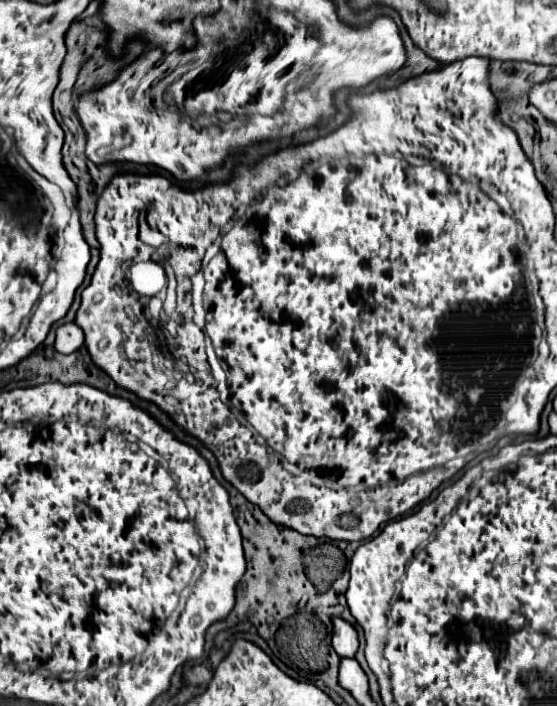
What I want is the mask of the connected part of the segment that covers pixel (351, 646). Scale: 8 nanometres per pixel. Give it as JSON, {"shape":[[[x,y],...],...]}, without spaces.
{"shape":[[[332,618],[332,646],[342,658],[354,658],[358,650],[358,634],[352,624],[348,624],[342,618]]]}

